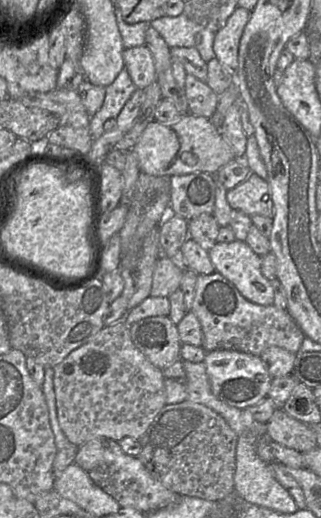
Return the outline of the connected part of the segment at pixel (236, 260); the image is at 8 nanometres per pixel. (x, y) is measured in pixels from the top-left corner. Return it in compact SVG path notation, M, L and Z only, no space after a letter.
M245 241L216 243L208 253L216 271L229 280L248 301L268 306L274 303L274 290L261 271L262 257Z

